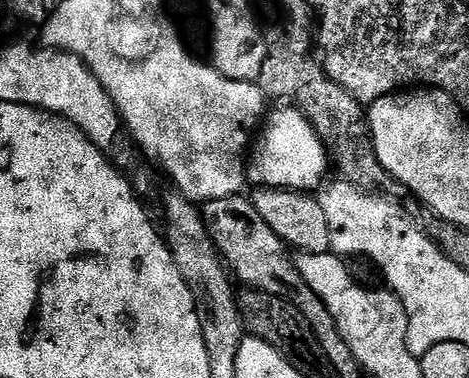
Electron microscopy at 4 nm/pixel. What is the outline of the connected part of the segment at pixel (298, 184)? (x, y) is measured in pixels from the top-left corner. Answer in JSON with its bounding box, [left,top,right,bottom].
[247,108,331,191]

